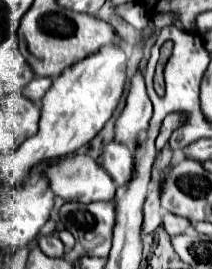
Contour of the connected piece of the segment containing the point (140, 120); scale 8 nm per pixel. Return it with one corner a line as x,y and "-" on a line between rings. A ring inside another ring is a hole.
137,72
129,84
125,110
115,124
115,140
133,150
133,146
145,136
151,114
153,114
153,104
145,90
145,78
141,72

